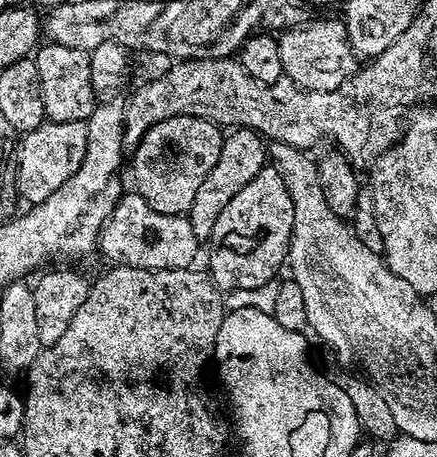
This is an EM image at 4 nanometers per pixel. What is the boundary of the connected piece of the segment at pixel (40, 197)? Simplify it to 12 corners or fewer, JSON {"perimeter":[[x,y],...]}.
{"perimeter":[[45,120],[16,149],[16,193],[39,205],[86,154],[81,121]]}

